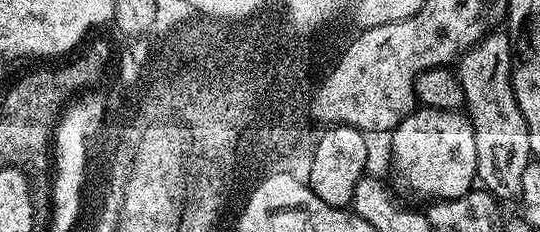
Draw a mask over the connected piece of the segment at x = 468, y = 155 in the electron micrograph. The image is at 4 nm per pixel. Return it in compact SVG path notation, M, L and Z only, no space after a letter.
M418 107L392 130L393 169L417 197L450 201L474 188L477 181L473 124L464 112Z

